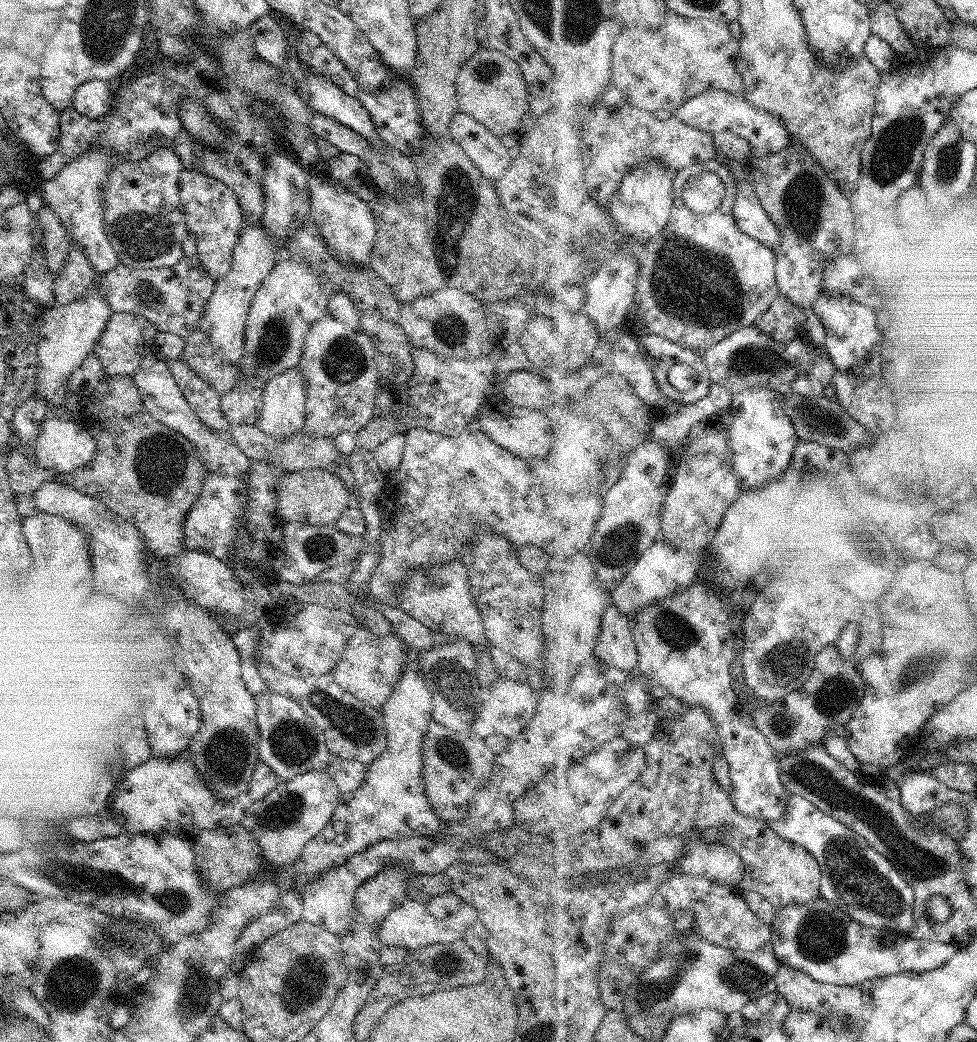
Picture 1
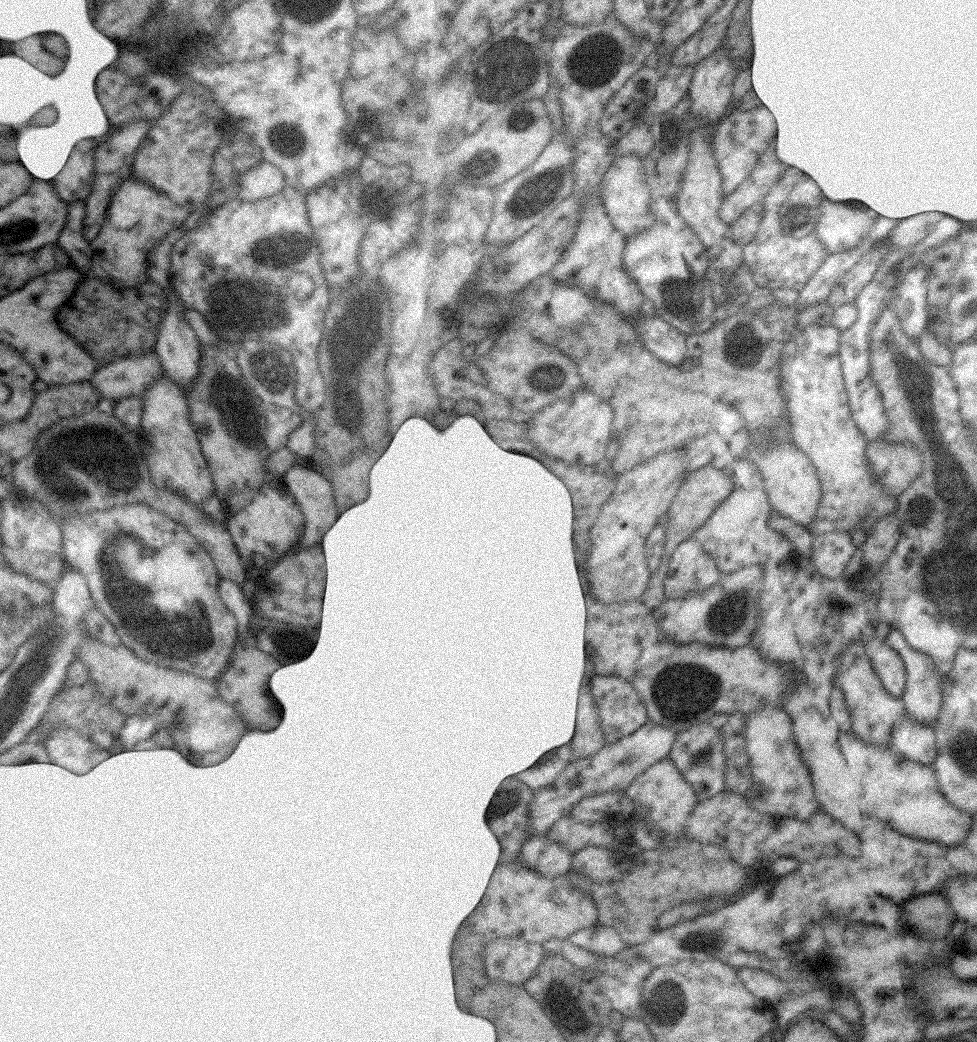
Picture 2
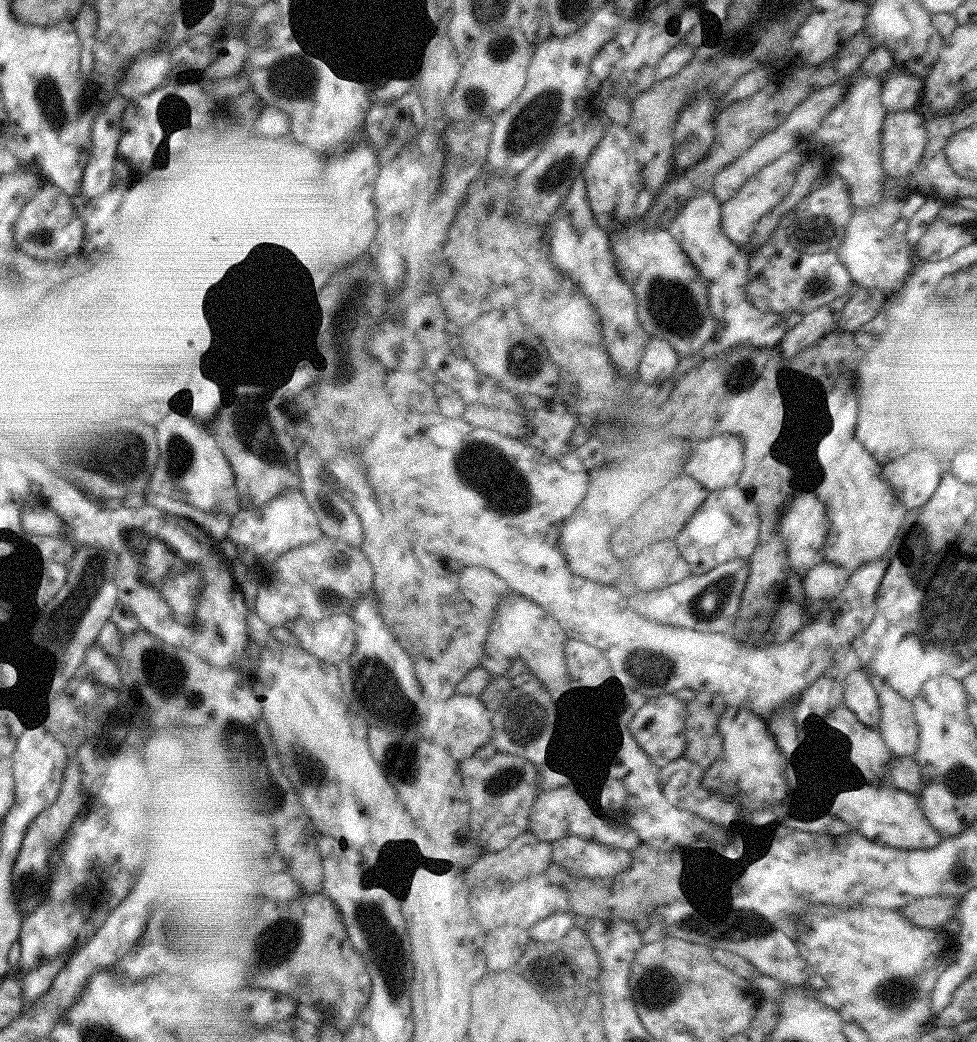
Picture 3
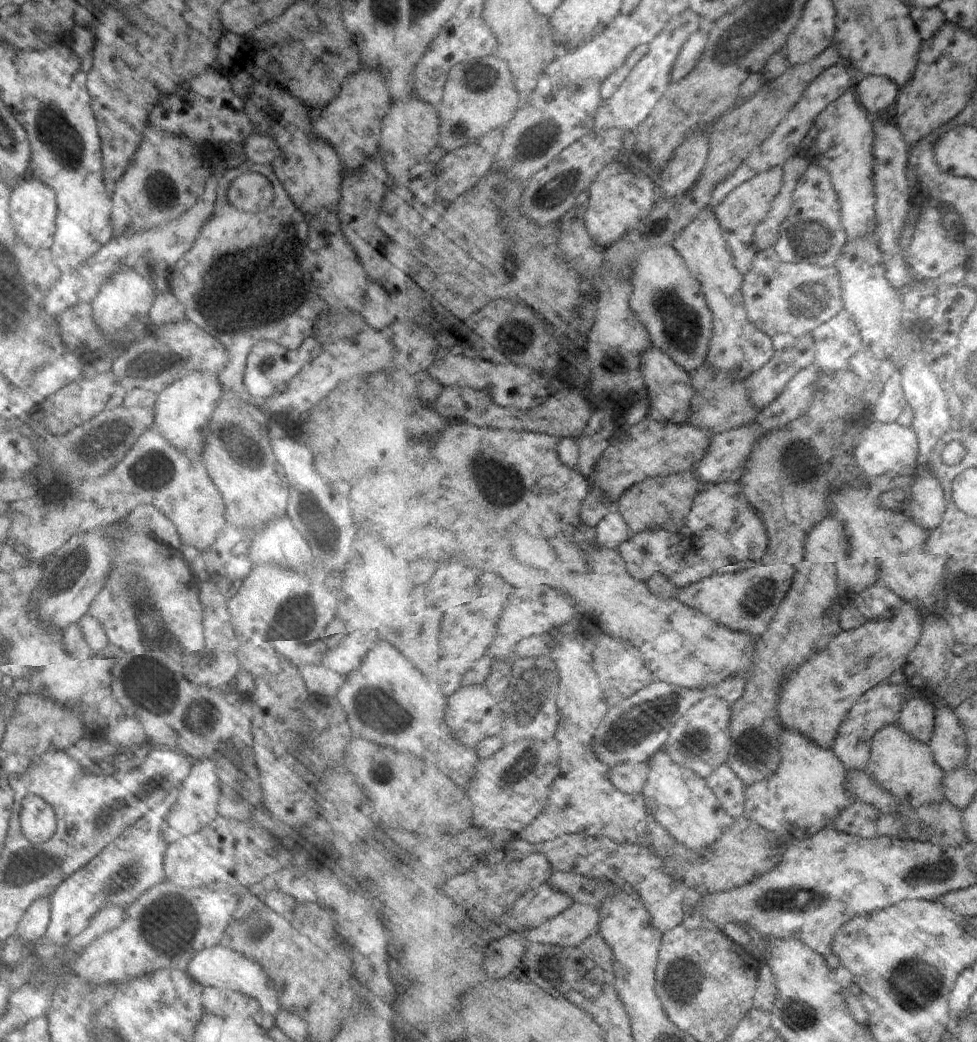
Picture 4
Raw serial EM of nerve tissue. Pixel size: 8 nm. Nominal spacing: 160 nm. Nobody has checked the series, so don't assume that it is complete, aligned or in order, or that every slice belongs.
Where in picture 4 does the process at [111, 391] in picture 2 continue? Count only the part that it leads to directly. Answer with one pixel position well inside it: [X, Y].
[167, 352]

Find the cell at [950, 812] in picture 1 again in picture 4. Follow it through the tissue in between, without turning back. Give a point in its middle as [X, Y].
[91, 810]

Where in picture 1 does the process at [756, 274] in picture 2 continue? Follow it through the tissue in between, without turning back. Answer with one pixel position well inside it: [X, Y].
[170, 298]

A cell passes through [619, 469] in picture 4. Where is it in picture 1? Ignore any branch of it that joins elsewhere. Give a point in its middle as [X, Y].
[298, 452]

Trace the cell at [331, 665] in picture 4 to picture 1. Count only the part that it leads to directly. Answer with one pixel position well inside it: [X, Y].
[615, 646]

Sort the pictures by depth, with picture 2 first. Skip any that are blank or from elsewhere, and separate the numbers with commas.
2, 3, 4, 1

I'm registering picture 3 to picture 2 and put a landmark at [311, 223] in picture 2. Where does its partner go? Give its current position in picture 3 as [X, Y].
[317, 166]

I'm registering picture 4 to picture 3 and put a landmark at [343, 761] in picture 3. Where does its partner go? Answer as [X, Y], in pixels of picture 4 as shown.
[324, 773]

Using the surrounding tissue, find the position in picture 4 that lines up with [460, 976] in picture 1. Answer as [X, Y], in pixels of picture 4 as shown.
[531, 974]

